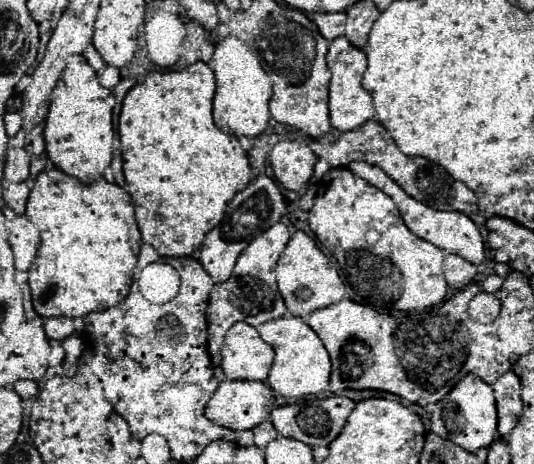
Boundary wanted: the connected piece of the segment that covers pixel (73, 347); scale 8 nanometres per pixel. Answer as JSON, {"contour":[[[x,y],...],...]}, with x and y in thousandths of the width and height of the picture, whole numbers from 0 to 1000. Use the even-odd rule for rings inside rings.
{"contour":[[[139,720],[139,724],[124,728],[124,733],[116,737],[116,746],[120,746],[120,754],[124,754],[124,784],[127,784],[127,789],[142,789],[142,776],[146,776],[146,767],[150,767],[150,759],[154,759],[154,733]]]}

